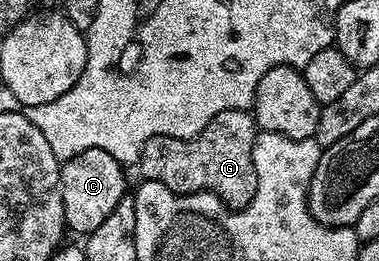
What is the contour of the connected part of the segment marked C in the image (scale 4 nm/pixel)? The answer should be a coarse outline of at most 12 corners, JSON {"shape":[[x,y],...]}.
{"shape":[[105,150],[62,161],[65,222],[90,234],[128,191]]}

